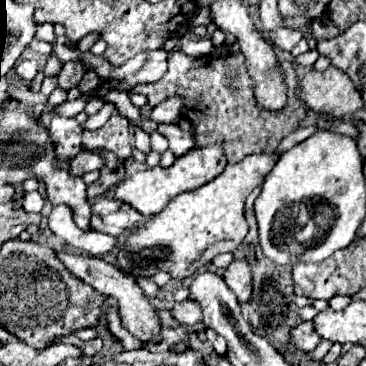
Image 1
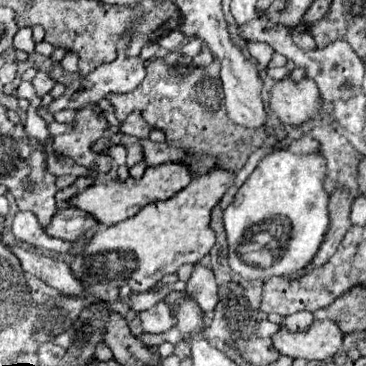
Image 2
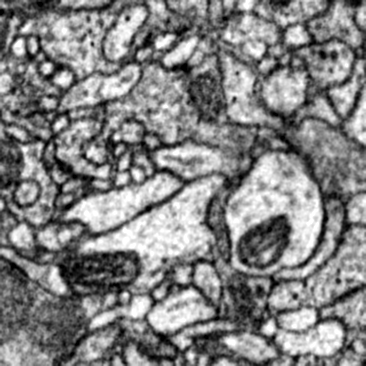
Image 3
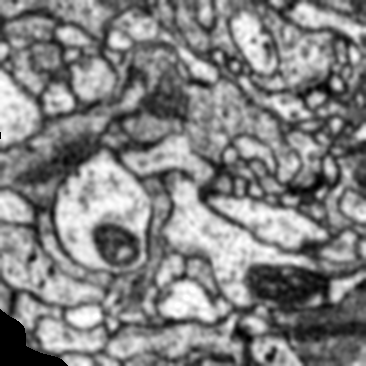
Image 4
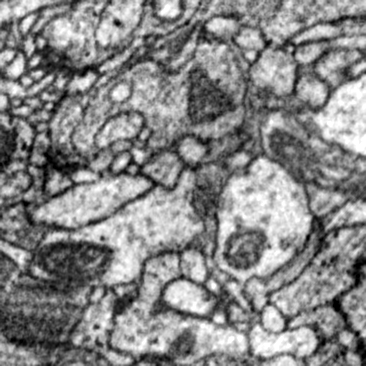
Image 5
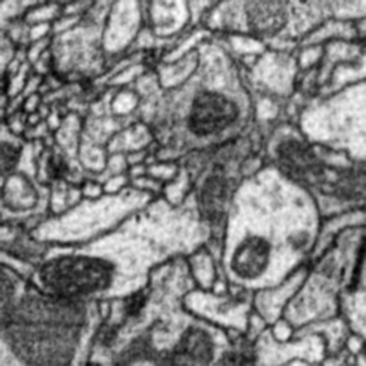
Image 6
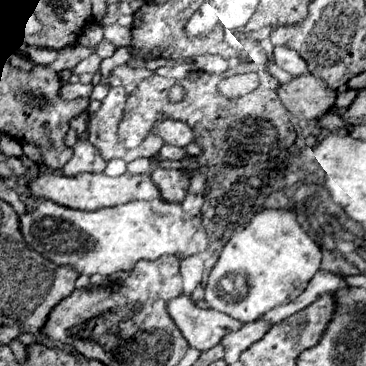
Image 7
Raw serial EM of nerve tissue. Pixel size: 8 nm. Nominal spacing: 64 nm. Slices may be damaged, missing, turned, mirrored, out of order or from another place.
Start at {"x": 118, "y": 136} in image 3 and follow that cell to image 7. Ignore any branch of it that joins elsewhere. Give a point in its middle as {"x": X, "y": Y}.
{"x": 171, "y": 131}

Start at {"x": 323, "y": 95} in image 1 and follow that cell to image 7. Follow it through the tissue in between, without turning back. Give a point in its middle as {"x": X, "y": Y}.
{"x": 306, "y": 97}

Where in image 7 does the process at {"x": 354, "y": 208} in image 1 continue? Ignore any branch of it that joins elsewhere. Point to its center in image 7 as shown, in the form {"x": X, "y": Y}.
{"x": 269, "y": 265}

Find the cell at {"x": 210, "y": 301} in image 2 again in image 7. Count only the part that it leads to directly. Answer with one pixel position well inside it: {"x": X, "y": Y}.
{"x": 191, "y": 267}

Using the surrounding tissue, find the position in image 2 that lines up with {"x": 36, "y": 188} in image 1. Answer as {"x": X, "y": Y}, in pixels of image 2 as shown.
{"x": 7, "y": 191}

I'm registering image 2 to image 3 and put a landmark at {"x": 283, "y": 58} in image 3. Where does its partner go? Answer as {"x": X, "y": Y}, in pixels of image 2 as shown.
{"x": 289, "y": 63}

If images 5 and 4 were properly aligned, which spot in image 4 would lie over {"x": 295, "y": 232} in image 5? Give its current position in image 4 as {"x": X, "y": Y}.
{"x": 71, "y": 231}

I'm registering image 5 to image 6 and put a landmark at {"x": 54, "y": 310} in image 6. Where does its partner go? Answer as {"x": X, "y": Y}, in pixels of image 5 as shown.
{"x": 42, "y": 296}

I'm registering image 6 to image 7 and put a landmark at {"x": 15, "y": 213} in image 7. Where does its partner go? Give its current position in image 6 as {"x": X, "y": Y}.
{"x": 16, "y": 272}

